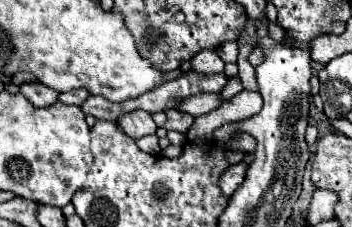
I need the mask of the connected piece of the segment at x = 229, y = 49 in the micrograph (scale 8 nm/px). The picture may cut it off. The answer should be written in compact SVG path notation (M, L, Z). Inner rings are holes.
M224 42L220 46L220 58L224 62L236 62L236 58L238 58L238 44L236 42Z

